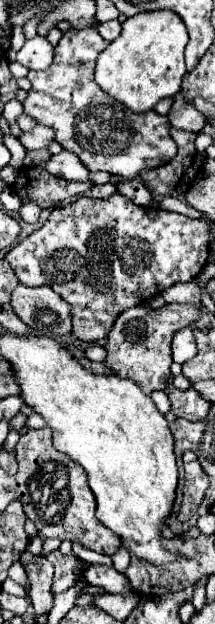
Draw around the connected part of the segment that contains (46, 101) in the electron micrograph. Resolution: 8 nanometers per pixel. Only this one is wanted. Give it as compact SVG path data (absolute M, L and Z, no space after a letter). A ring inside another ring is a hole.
M96 28L70 30L62 36L54 48L54 60L50 68L28 72L32 90L22 102L24 114L38 124L54 128L54 140L68 152L76 154L80 162L90 170L104 170L122 180L132 180L146 168L158 168L172 160L178 152L176 142L170 138L168 118L152 112L134 114L118 100L108 96L94 82L94 66L100 52L108 42Z

